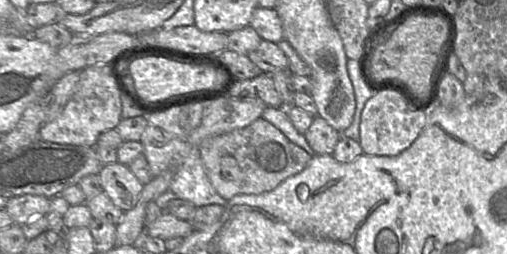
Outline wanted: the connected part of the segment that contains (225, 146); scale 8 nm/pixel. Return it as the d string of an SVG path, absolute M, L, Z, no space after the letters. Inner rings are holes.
M262 117L244 128L206 138L200 144L199 152L212 187L227 201L241 194L262 194L274 190L287 178L302 172L312 158ZM226 156L232 156L237 163L231 180L222 175L221 160Z

